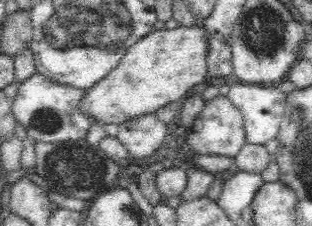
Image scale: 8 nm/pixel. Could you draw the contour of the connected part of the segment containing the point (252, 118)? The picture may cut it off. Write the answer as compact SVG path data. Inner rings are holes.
M232 85L227 99L242 114L245 138L254 145L276 138L287 96L272 85Z

